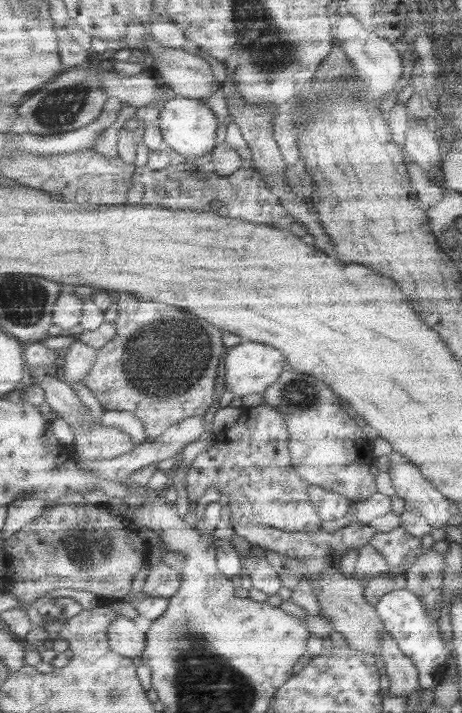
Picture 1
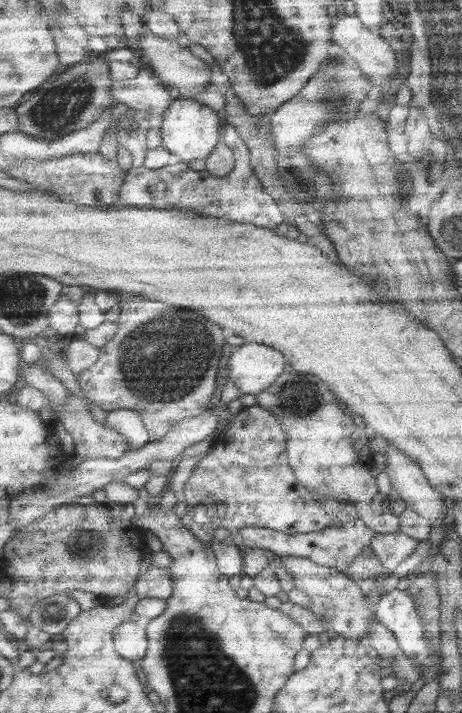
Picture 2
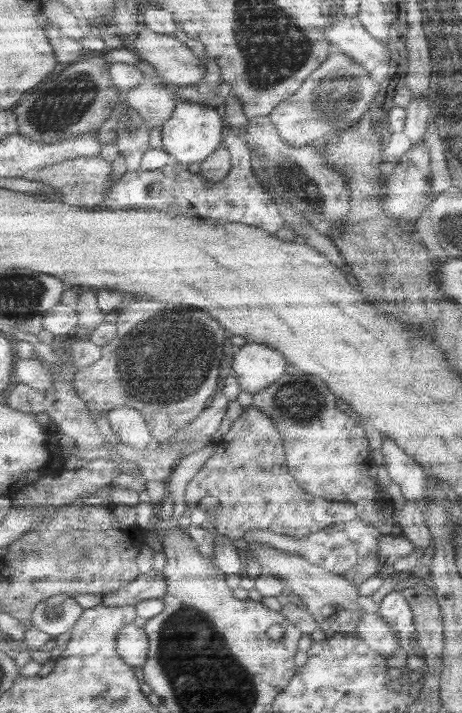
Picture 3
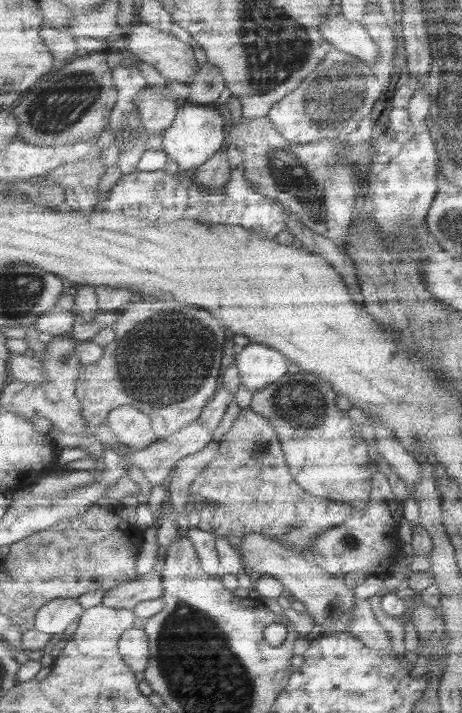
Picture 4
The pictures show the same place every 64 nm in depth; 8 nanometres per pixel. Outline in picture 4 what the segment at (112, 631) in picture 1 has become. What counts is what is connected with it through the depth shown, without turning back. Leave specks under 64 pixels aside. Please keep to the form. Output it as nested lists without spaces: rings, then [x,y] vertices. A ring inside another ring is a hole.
[[[131,628],[121,636],[121,656],[135,672],[145,672],[151,662],[151,642],[145,630]]]

